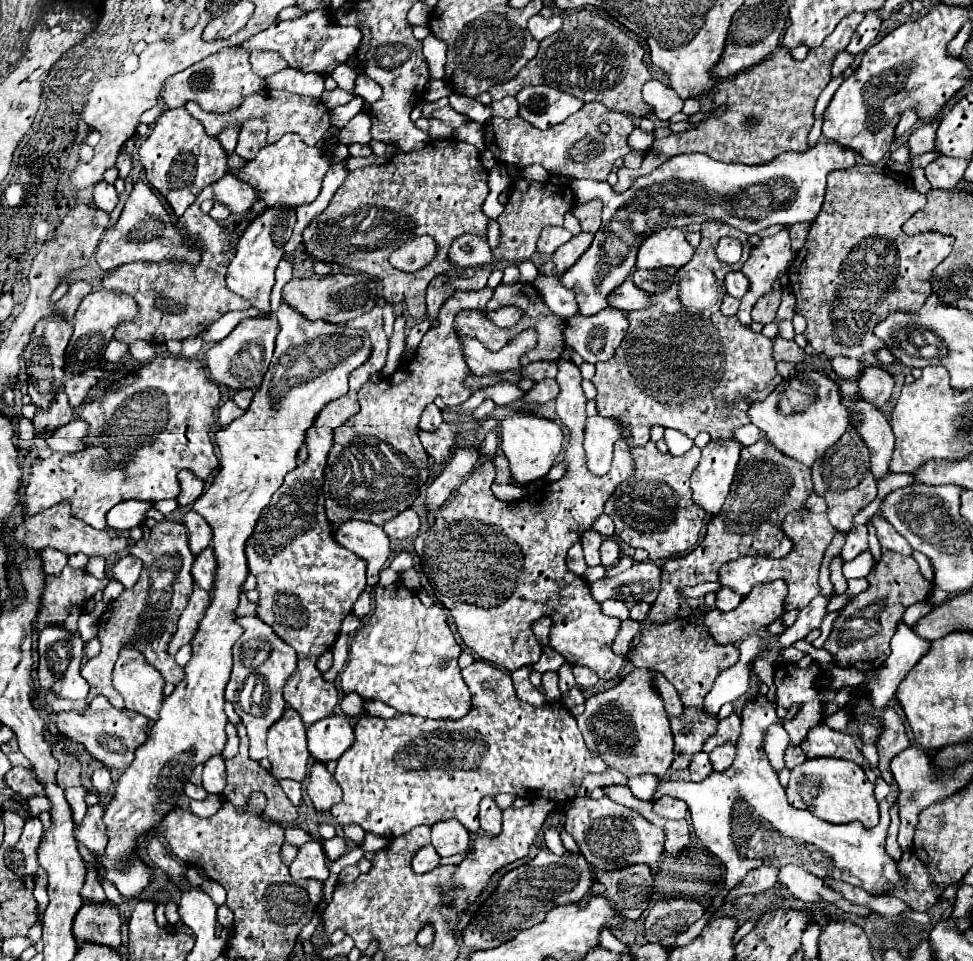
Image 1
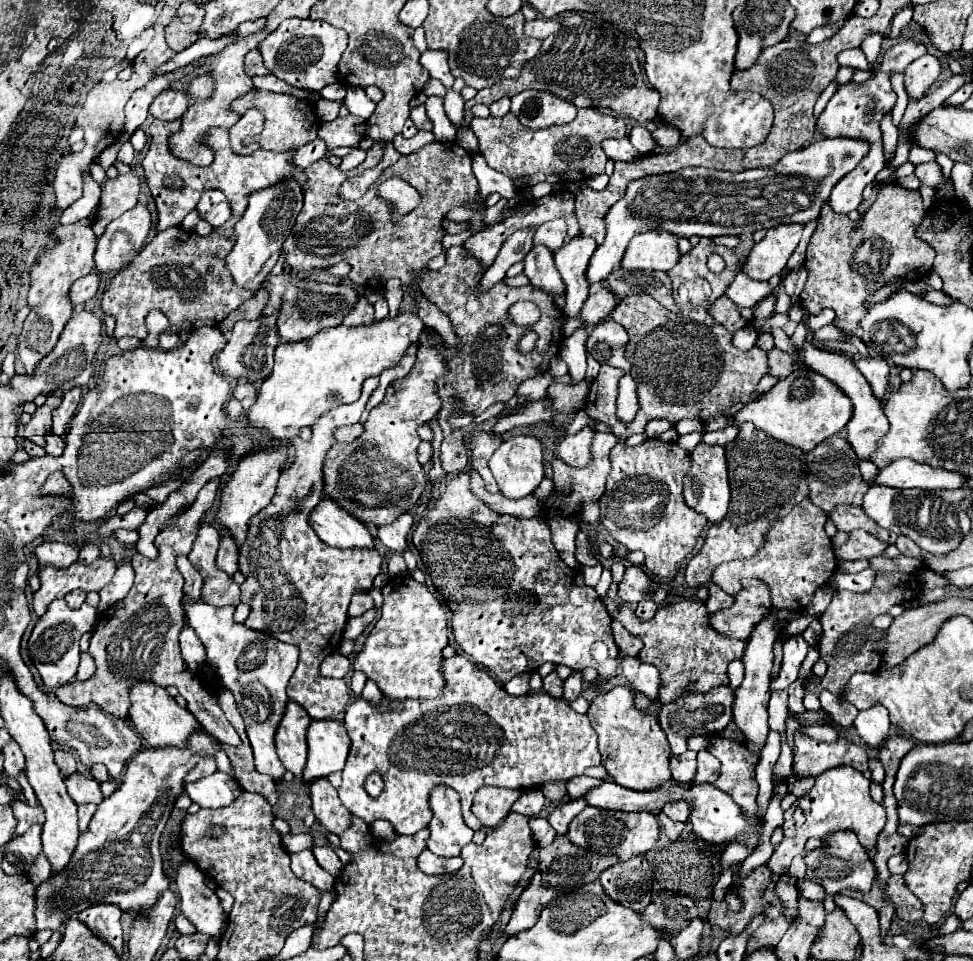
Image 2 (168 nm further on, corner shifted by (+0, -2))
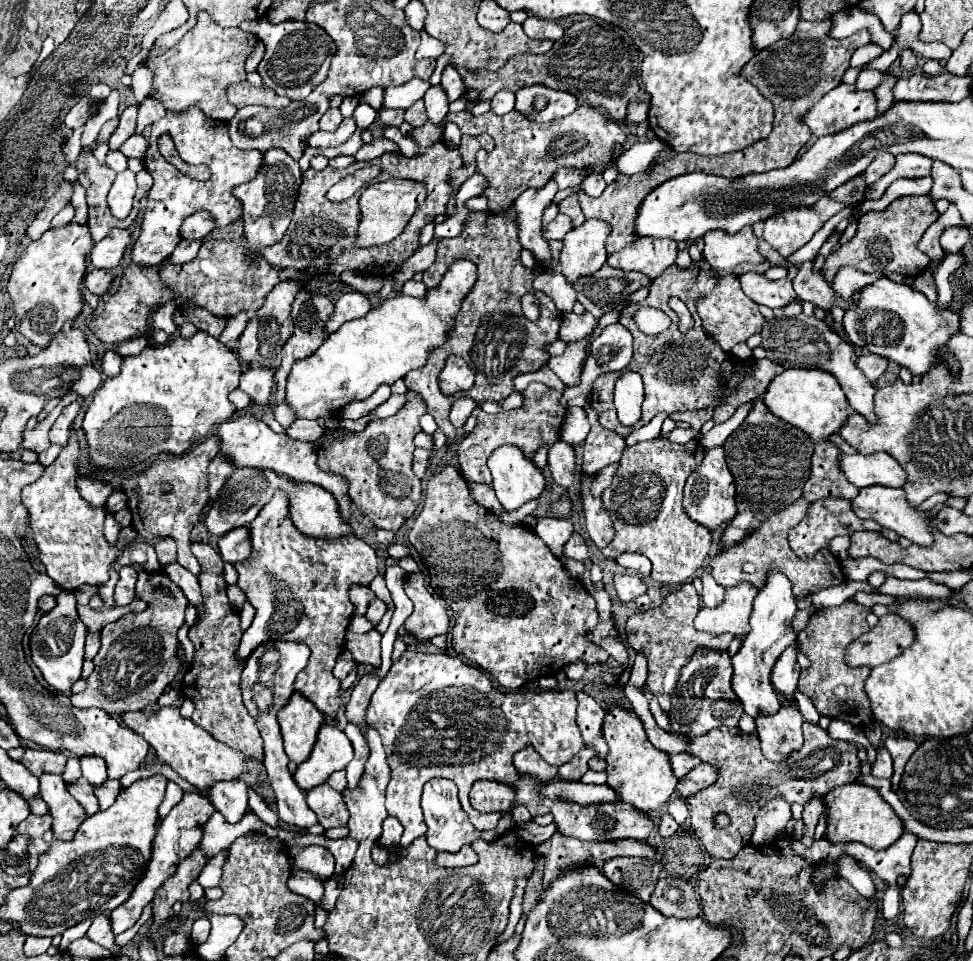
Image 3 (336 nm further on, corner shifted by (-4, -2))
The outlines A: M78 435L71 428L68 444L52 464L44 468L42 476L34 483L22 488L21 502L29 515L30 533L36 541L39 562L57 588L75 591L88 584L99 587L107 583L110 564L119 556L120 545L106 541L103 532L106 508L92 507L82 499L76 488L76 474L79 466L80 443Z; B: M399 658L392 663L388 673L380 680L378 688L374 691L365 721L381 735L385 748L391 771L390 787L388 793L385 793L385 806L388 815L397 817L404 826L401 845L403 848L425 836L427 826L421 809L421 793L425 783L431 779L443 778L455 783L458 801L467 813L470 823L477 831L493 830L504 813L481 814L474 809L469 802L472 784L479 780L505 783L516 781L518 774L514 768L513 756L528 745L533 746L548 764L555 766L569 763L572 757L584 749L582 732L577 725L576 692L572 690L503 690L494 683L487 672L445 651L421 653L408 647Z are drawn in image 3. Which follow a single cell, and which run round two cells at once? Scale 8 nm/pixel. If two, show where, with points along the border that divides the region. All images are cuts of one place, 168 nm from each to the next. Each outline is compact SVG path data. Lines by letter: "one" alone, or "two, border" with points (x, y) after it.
A: one
B: one

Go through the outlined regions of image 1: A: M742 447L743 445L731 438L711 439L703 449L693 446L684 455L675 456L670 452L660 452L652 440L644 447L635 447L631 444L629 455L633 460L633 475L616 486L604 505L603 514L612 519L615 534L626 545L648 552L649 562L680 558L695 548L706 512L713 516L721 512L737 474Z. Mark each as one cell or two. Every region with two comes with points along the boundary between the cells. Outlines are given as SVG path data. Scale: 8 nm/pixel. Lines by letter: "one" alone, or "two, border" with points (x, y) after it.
A: two, border (701, 449), (699, 461), (690, 475), (690, 488), (691, 500), (705, 512)

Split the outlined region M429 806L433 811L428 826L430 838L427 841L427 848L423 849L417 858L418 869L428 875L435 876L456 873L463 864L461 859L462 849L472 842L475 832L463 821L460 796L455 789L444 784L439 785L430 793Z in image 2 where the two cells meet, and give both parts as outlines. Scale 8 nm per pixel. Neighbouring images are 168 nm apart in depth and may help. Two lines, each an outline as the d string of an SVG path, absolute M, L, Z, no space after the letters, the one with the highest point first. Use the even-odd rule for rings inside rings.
M444 784L439 785L438 788L435 788L430 793L429 806L431 806L433 816L428 826L430 838L427 841L427 849L439 857L451 858L461 856L462 849L472 842L475 832L466 826L466 823L463 821L459 793Z
M423 849L417 858L418 869L428 875L444 875L456 873L462 867L461 856L444 858L434 855L429 849Z

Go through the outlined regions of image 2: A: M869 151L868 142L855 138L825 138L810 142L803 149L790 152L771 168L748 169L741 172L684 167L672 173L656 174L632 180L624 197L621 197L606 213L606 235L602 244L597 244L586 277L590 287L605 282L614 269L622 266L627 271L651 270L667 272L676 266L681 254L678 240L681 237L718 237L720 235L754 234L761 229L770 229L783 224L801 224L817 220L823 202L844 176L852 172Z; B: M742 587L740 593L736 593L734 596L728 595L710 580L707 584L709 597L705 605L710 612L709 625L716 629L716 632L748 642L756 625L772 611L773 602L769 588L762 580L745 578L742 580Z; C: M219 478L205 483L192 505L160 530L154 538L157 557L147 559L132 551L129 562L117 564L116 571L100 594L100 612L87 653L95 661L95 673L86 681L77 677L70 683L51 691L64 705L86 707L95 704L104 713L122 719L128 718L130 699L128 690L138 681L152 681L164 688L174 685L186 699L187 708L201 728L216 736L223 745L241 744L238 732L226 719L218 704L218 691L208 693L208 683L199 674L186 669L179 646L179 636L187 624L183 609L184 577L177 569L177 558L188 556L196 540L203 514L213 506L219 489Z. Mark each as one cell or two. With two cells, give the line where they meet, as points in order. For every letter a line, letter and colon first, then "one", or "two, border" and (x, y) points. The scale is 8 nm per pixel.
A: two, border (679, 237), (665, 229), (652, 228), (640, 232), (628, 243), (620, 261), (621, 265)
B: two, border (733, 596), (731, 605), (710, 614)
C: two, border (129, 561), (134, 571), (132, 586), (122, 599), (100, 610)

